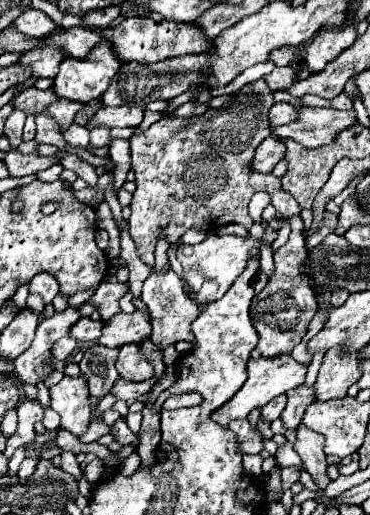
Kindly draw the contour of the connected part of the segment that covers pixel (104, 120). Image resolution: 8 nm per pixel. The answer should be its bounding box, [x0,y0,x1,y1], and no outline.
[89,106,145,130]

